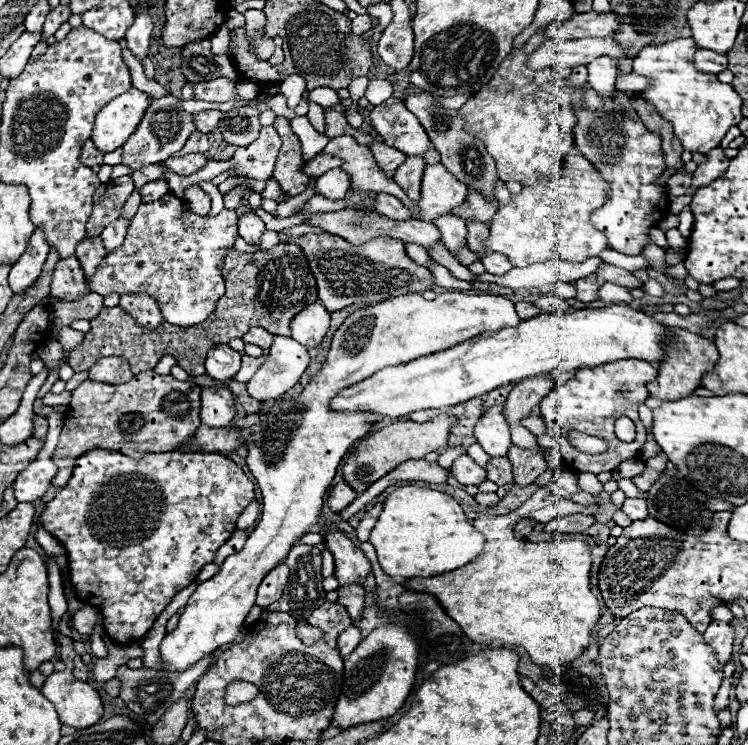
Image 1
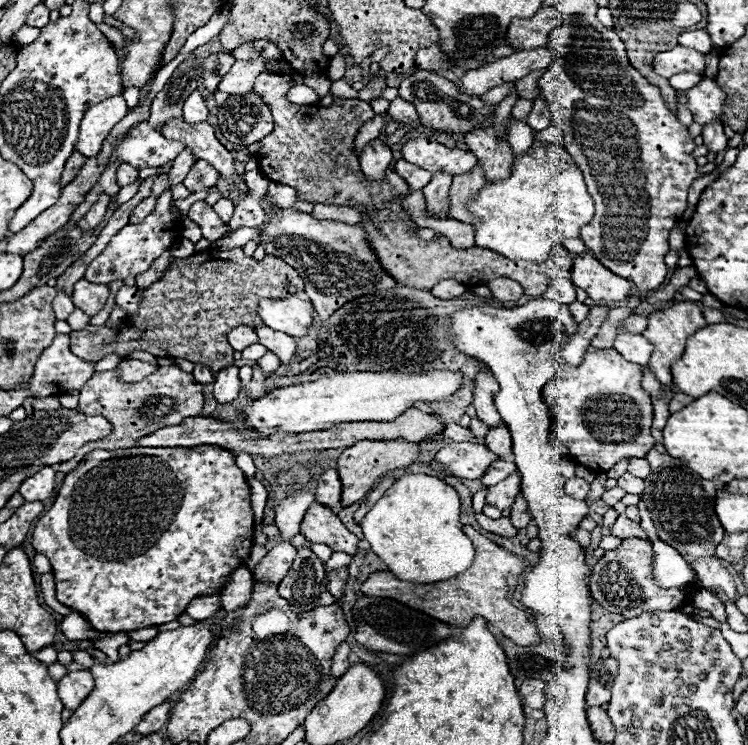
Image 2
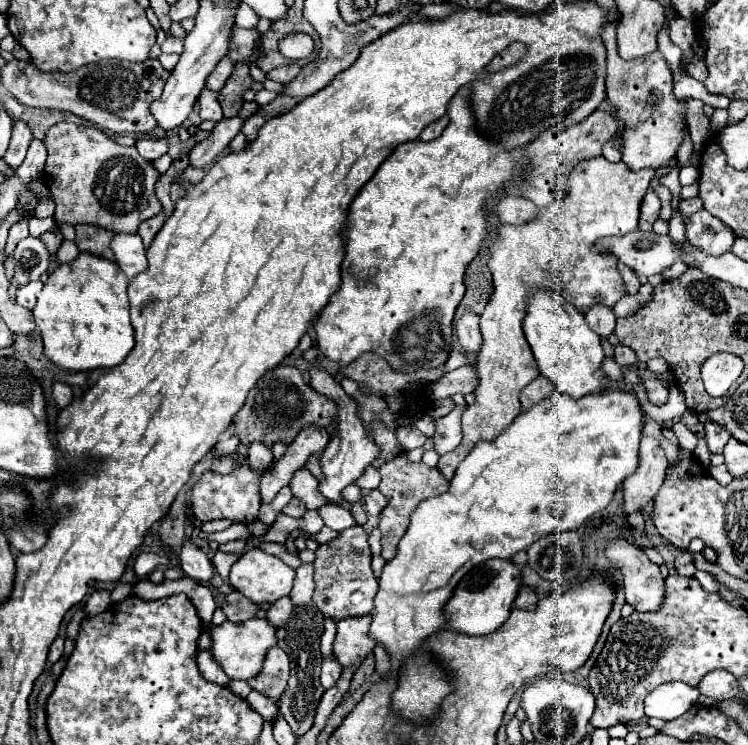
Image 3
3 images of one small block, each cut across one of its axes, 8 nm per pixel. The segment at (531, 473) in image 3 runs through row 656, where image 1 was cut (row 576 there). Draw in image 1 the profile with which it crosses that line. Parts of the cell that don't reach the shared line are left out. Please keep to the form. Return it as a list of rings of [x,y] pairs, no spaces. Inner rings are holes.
[[[398,486],[386,500],[384,510],[378,516],[376,526],[370,532],[368,542],[376,548],[378,562],[388,576],[402,578],[428,578],[438,576],[440,572],[452,572],[452,568],[460,568],[474,560],[484,548],[484,536],[474,530],[474,526],[466,520],[460,504],[446,492],[438,492],[424,486]]]

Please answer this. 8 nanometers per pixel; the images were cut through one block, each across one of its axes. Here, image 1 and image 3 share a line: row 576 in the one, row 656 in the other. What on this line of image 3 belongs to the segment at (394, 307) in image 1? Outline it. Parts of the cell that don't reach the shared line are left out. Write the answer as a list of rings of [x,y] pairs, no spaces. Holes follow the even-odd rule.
[[[250,618],[246,622],[234,624],[234,622],[222,622],[220,626],[214,626],[210,630],[210,654],[220,664],[220,668],[232,678],[232,680],[250,680],[260,672],[260,666],[264,662],[264,654],[276,646],[276,628],[268,626],[268,622],[260,618]]]

